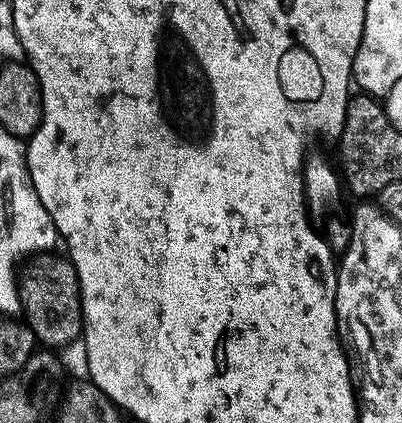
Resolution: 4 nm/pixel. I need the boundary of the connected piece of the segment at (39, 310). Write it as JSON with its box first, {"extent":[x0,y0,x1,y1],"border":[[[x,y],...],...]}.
{"extent":[19,252,84,347],"border":[[[41,252],[36,257],[28,259],[22,268],[19,281],[24,286],[22,299],[23,321],[28,323],[41,347],[68,346],[75,338],[77,341],[81,337],[84,328],[84,309],[80,303],[80,281],[76,275],[76,269],[67,257],[60,255],[59,258],[56,252]]]}

